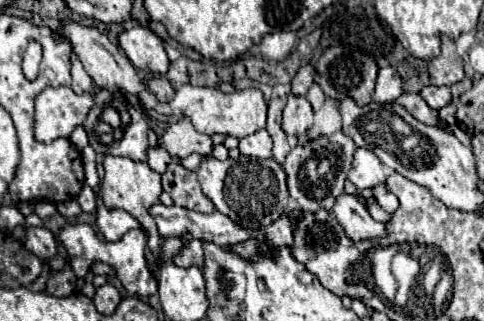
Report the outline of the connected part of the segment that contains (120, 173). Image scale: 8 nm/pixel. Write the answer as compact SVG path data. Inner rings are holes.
M107 155L105 161L105 179L103 179L103 191L101 191L101 197L105 201L105 205L109 209L123 209L127 211L131 217L135 217L141 225L141 229L147 233L147 265L151 269L153 275L159 273L159 267L161 267L161 253L163 253L163 243L165 243L165 237L159 235L157 227L155 227L155 219L153 215L149 213L149 209L159 201L161 193L163 193L163 187L161 187L161 175L155 173L145 161L131 161L127 157L113 157L113 155Z

